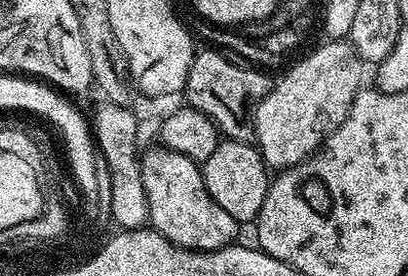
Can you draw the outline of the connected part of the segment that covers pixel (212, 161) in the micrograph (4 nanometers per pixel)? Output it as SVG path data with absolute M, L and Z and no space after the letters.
M220 140L219 146L201 163L203 182L217 207L229 211L240 223L254 222L265 203L269 184L269 170L254 144L245 141Z

